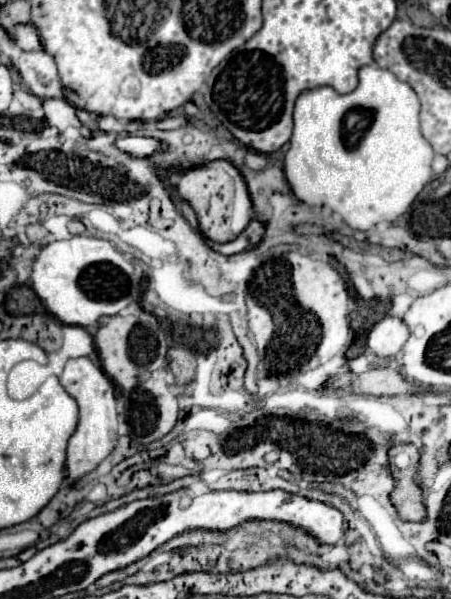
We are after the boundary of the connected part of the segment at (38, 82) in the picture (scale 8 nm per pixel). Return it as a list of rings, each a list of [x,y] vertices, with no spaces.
[[[25,51],[19,57],[17,71],[25,87],[45,99],[45,97],[63,97],[61,81],[57,75],[57,67],[51,55],[45,51]]]

